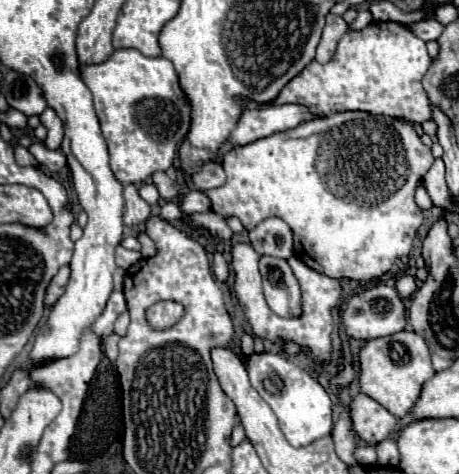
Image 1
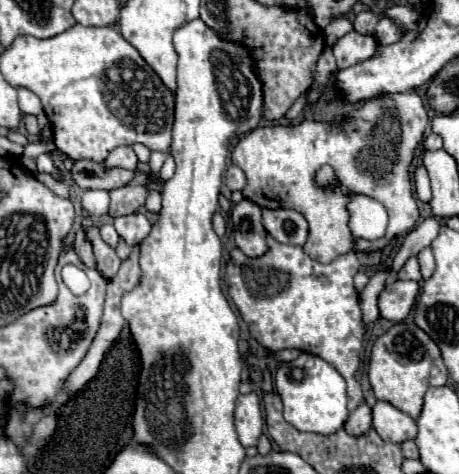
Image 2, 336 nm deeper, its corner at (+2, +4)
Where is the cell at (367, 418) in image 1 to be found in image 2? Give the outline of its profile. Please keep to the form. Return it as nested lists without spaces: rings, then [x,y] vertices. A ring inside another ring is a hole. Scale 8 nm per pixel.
[[[378,401],[372,407],[372,417],[374,417],[372,427],[384,441],[402,443],[416,437],[414,419],[396,409],[394,405],[390,405],[388,401]]]

